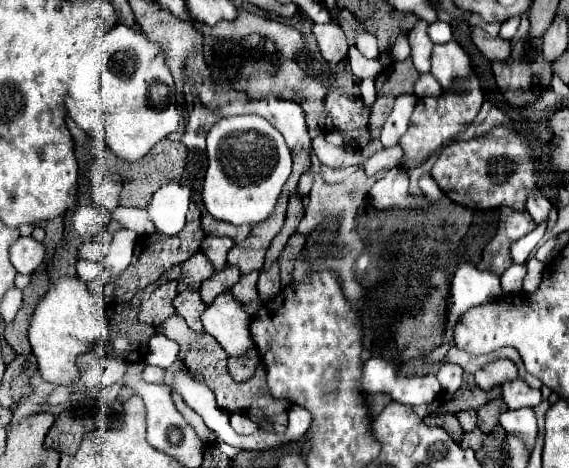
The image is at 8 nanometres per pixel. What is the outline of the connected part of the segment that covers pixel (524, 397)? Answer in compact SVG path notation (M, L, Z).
M521 378L507 380L505 384L501 384L501 394L503 394L503 400L507 402L507 406L513 408L513 410L517 410L517 408L535 408L541 402L541 390L531 388Z

